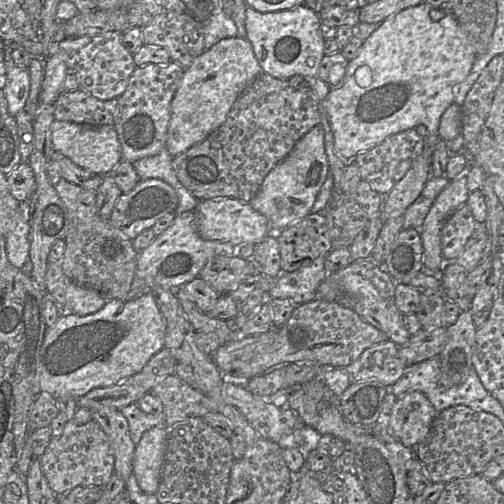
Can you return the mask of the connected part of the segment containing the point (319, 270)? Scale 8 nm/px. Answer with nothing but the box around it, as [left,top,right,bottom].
[269,255,326,305]

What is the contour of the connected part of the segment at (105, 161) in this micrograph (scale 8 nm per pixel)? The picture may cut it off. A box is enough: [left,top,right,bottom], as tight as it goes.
[51,120,122,176]

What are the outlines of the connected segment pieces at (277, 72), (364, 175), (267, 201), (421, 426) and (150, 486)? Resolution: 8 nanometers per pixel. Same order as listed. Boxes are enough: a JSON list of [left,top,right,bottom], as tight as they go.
[[245,4,330,100],[353,128,425,196],[250,124,327,232],[388,391,437,448],[132,427,168,494]]

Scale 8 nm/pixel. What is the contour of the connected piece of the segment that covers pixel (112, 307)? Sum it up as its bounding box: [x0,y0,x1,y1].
[33,292,166,399]

